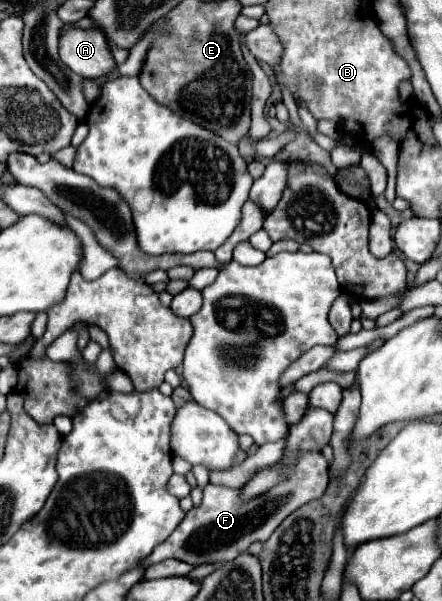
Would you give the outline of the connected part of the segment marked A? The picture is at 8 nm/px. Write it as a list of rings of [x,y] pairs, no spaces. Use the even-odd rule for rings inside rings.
[[[72,28],[62,34],[60,58],[82,78],[106,78],[118,68],[104,34],[98,30]]]

